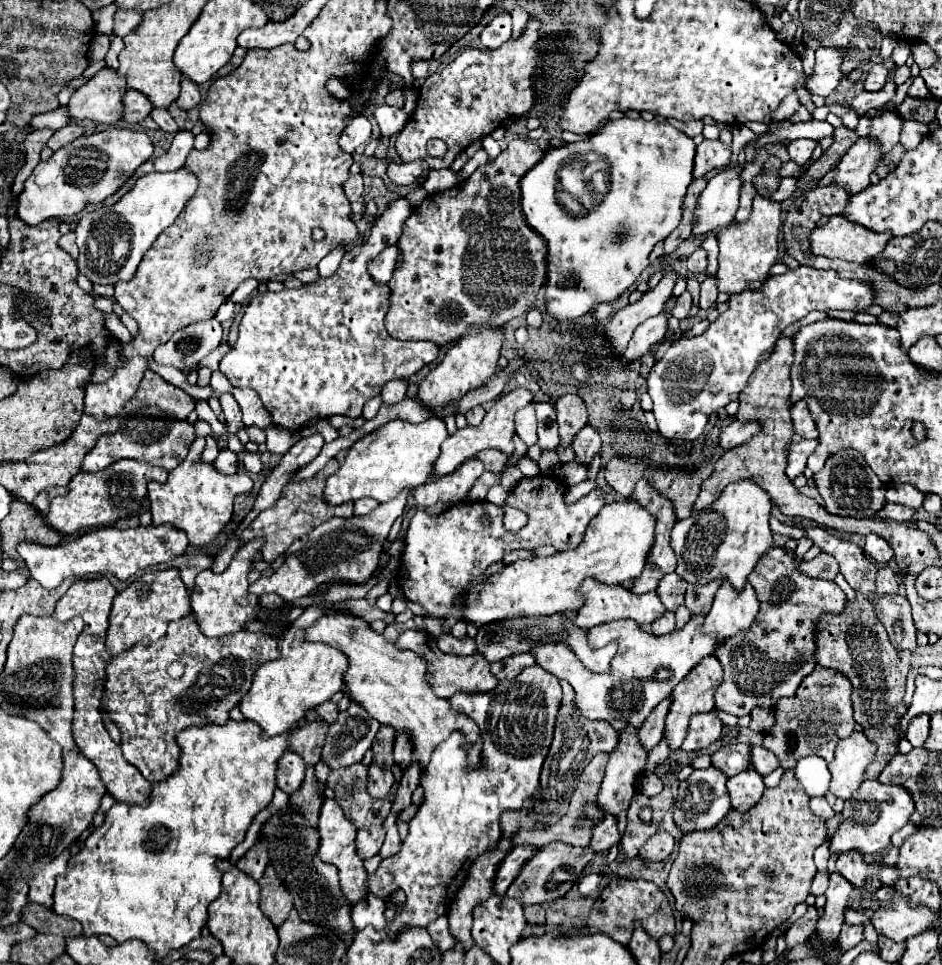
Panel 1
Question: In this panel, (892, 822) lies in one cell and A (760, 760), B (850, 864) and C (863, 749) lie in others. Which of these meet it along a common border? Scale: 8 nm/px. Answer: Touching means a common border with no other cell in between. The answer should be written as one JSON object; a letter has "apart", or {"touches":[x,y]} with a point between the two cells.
{"A":"apart","B":{"touches":[852,850]},"C":{"touches":[856,791]}}

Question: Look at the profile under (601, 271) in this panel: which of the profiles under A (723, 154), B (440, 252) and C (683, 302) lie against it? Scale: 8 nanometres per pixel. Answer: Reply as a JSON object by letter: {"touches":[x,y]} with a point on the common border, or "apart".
{"A":{"touches":[693,163]},"B":{"touches":[528,224]},"C":"apart"}

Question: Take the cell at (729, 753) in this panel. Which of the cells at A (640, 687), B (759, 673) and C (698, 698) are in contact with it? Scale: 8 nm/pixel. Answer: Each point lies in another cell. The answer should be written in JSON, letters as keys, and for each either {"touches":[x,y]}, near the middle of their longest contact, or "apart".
{"A":"apart","B":"apart","C":"apart"}

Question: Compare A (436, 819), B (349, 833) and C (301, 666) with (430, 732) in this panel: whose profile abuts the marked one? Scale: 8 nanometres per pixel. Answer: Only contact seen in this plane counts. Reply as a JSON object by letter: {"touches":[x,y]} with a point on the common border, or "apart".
{"A":{"touches":[464,739]},"B":"apart","C":{"touches":[327,644]}}

